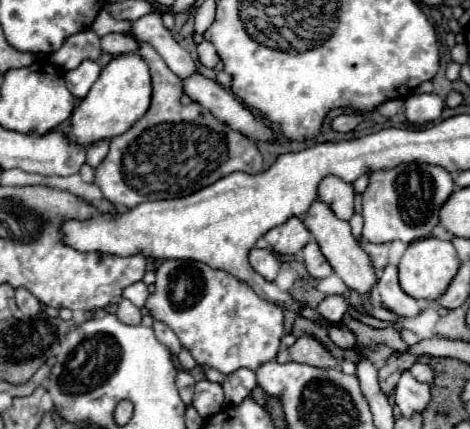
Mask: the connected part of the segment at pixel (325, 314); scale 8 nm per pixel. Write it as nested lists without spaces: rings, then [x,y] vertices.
[[[327,296],[319,306],[317,306],[317,314],[321,320],[325,320],[327,324],[337,324],[343,314],[347,312],[347,300],[343,296]]]

